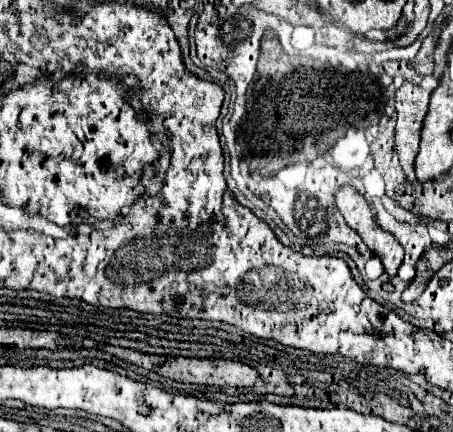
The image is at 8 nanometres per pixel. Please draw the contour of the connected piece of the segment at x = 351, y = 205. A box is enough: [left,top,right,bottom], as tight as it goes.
[335,184,403,276]

